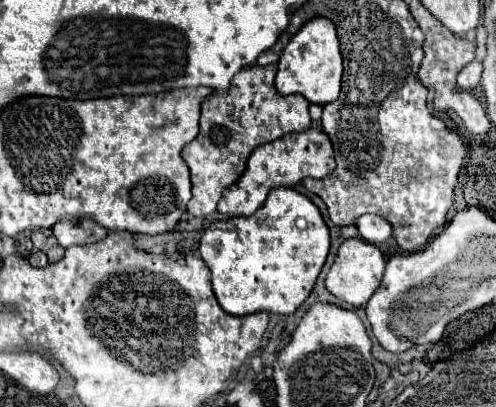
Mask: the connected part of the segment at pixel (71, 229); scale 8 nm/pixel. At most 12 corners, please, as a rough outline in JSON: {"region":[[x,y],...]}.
{"region":[[94,220],[58,222],[52,228],[58,244],[94,244],[108,230]]}

